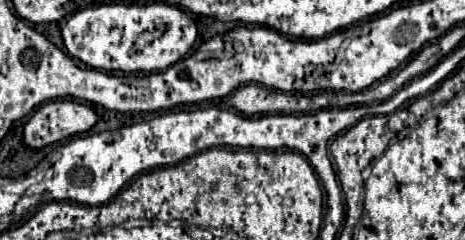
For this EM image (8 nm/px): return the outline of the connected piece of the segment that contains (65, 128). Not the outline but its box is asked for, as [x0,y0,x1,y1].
[23,100,97,148]

